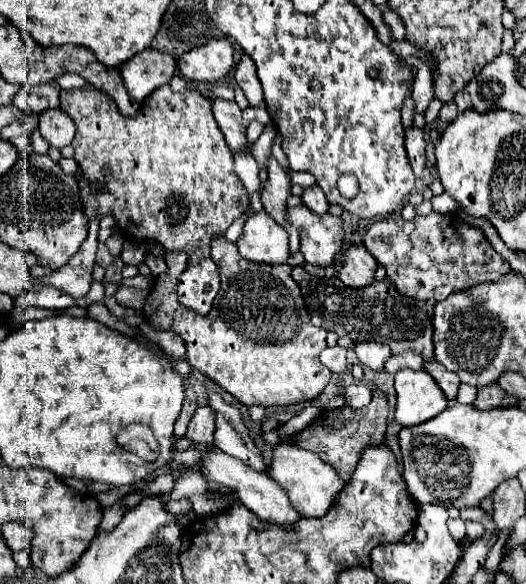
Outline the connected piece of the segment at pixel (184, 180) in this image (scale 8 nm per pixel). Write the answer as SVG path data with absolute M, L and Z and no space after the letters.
M85 86L85 88L79 88L79 90L63 90L63 92L61 92L61 110L63 110L65 114L69 114L69 116L73 118L73 122L75 122L75 126L77 126L77 134L75 134L71 146L75 148L73 158L75 158L75 162L79 164L81 174L85 172L85 176L87 176L89 180L101 180L103 186L105 186L105 190L97 194L97 192L93 192L91 188L87 188L85 182L77 180L77 182L79 182L79 192L81 192L81 204L83 204L83 210L85 210L87 218L91 218L91 216L95 216L95 218L105 218L105 216L111 212L111 216L113 216L115 222L117 222L119 232L121 232L125 238L137 240L137 242L153 240L153 242L159 242L161 246L165 246L167 250L185 250L185 252L187 252L187 267L183 270L183 274L177 278L177 298L179 298L179 302L181 302L183 306L187 306L189 310L195 310L197 314L205 316L205 314L211 310L211 302L213 302L213 298L215 298L215 294L217 294L217 290L219 290L219 268L217 268L217 264L213 262L213 258L209 256L209 252L211 252L211 238L225 234L225 230L227 230L239 216L243 216L243 214L249 212L249 194L247 194L243 182L239 180L239 176L237 176L235 170L233 170L233 154L231 154L231 150L227 148L227 142L225 142L225 138L223 138L223 134L221 134L221 130L219 130L219 126L217 126L217 122L215 122L215 118L213 118L211 102L207 102L207 98L205 98L203 94L199 94L197 90L173 92L169 86L163 86L163 88L155 90L155 92L141 104L141 108L139 108L139 112L137 112L135 116L125 118L125 116L117 110L117 104L115 104L105 92L97 90L95 86Z

